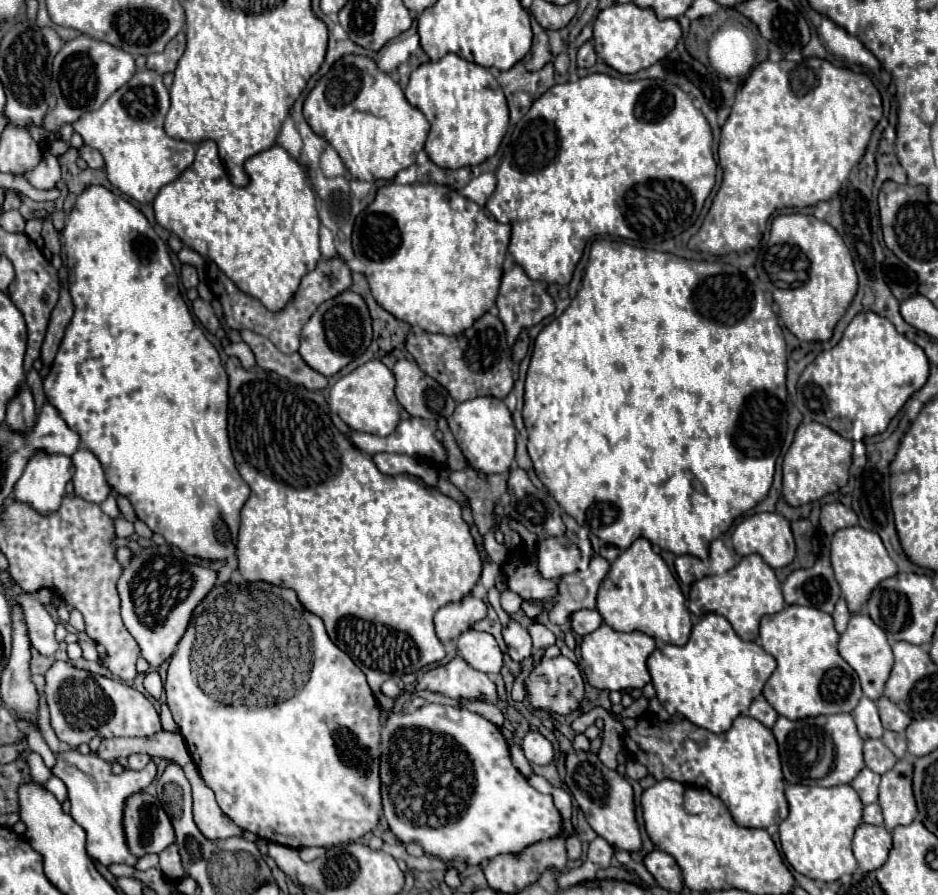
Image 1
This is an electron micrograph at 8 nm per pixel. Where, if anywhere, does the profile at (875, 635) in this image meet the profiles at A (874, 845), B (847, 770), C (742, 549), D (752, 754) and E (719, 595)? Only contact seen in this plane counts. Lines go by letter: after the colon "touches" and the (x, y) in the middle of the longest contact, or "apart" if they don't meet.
A: apart
B: apart
C: apart
D: apart
E: apart

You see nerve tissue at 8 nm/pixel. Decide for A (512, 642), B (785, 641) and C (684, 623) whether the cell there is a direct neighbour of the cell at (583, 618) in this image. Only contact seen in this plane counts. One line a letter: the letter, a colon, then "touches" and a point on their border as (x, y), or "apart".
A: apart
B: apart
C: touches (600, 615)

